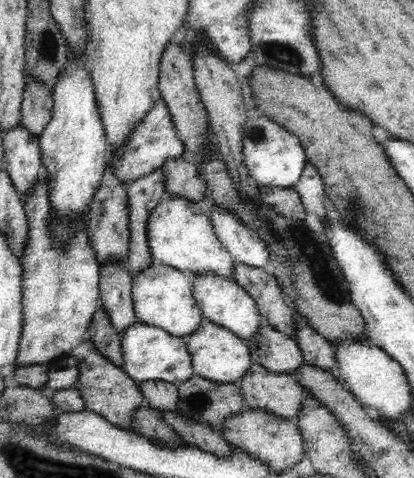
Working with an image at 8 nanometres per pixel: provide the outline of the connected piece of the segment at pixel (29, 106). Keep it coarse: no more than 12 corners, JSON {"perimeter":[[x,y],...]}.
{"perimeter":[[23,74],[21,123],[38,137],[54,110],[52,90]]}

